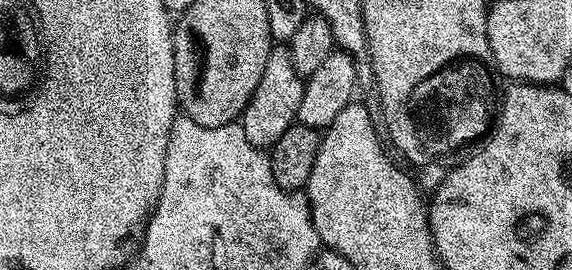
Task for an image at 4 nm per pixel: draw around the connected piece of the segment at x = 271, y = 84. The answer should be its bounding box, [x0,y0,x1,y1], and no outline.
[242,45,305,148]

